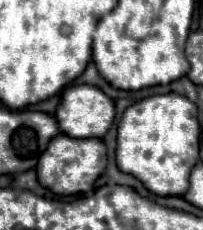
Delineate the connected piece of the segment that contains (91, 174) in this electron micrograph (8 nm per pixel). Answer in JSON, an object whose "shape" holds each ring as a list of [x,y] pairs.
{"shape":[[[58,134],[50,140],[48,148],[40,156],[40,162],[36,166],[38,182],[60,196],[70,196],[78,192],[88,192],[94,188],[94,182],[100,178],[100,174],[106,168],[106,146],[98,138],[88,140],[72,140],[70,136]]]}

